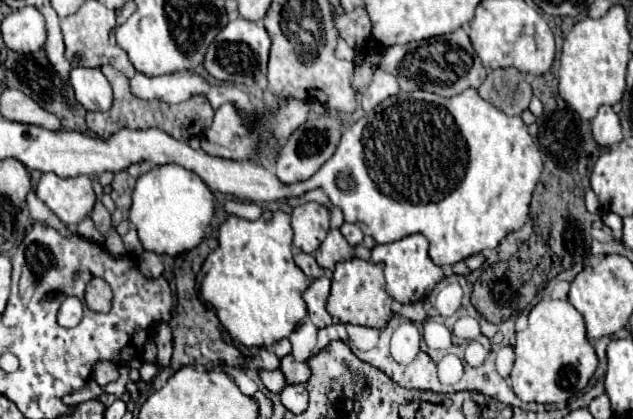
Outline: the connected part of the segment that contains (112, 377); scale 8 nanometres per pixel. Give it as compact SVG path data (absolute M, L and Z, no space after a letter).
M102 360L102 362L98 362L96 368L94 368L94 380L96 380L100 386L104 386L104 384L108 384L108 382L116 382L118 376L120 376L120 372L118 372L118 366L116 366L114 362Z

